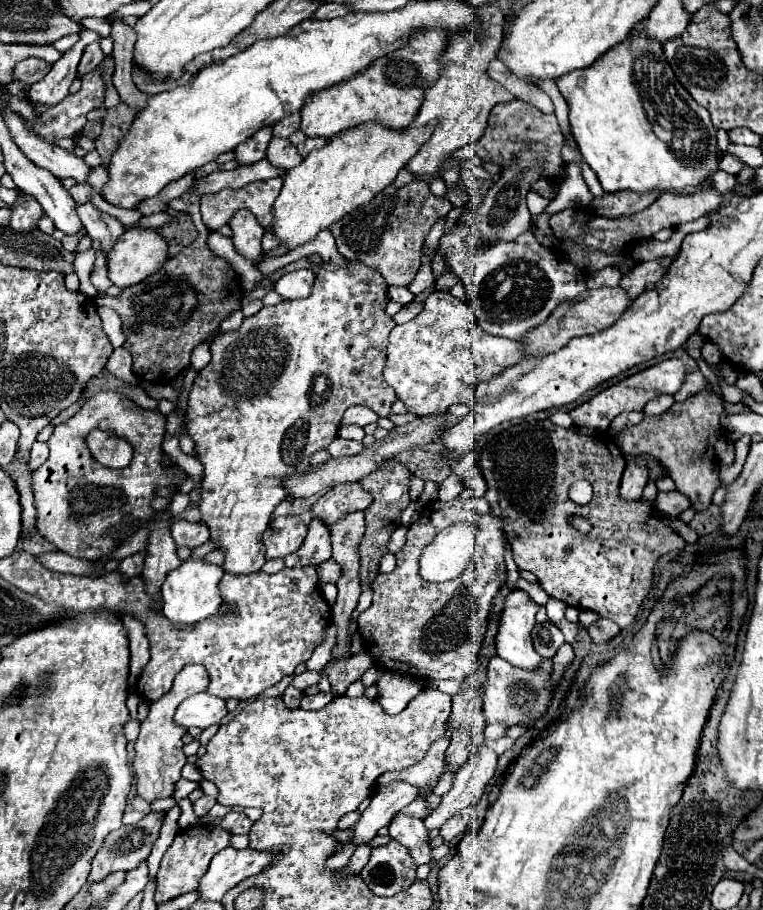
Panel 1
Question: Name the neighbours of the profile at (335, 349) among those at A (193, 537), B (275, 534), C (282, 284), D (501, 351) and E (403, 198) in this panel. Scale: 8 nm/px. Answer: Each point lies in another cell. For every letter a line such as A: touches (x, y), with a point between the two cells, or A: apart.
A: touches (208, 528)
B: touches (262, 540)
C: touches (305, 297)
D: touches (385, 365)
E: touches (370, 267)

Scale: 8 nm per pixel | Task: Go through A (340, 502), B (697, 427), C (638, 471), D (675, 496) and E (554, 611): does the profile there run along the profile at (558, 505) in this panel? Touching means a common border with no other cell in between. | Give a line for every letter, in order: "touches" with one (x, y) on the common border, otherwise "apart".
A: apart
B: touches (617, 445)
C: touches (620, 484)
D: touches (660, 511)
E: touches (559, 599)

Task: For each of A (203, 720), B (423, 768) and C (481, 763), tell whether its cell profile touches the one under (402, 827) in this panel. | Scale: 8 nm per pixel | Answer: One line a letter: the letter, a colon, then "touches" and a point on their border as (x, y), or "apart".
A: apart
B: apart
C: touches (424, 825)

